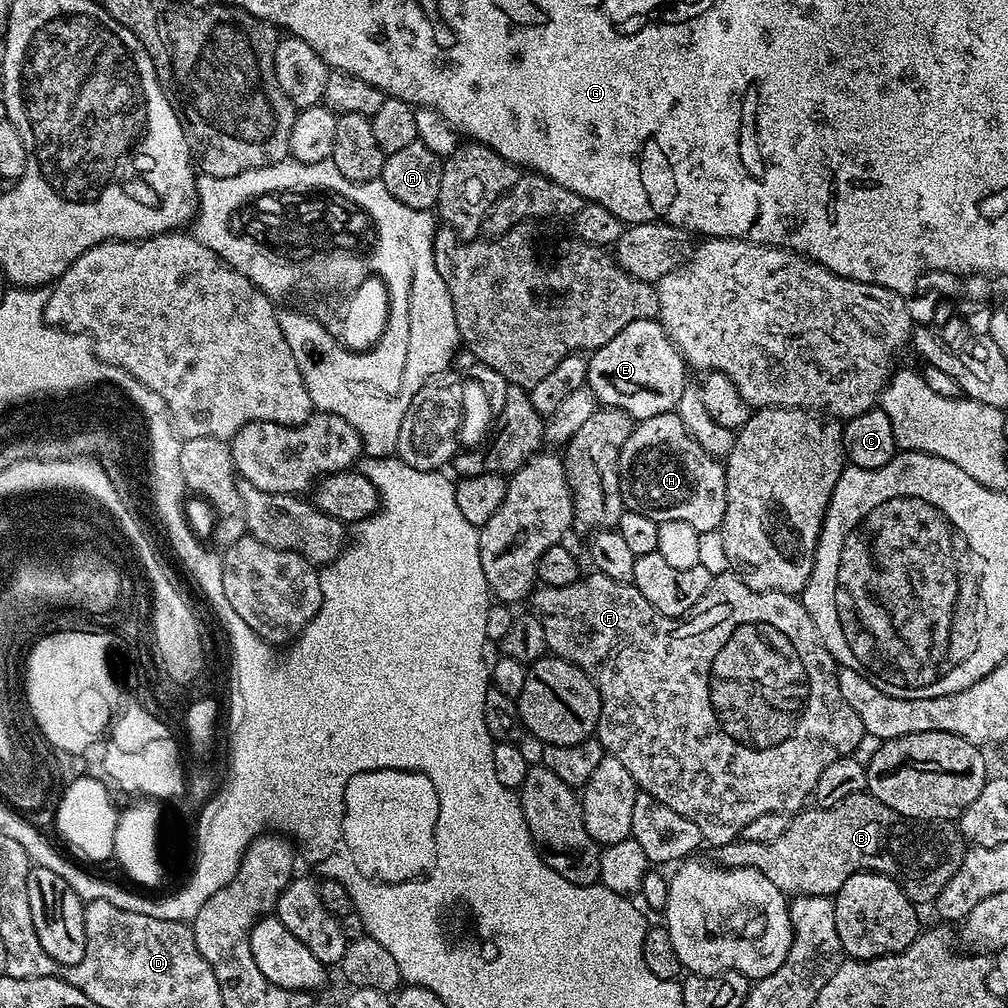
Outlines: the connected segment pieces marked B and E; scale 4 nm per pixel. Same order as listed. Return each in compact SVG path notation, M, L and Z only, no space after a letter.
M865 790L850 794L829 808L808 806L789 819L786 830L770 842L737 838L715 845L715 863L723 869L753 868L766 874L789 897L835 897L840 887L859 872L881 872L902 885L917 906L935 901L937 894L962 866L966 841L959 827L939 820L909 820L878 802Z
M656 318L630 322L626 330L614 334L587 361L586 387L594 394L597 405L622 410L636 422L673 411L686 386L684 357Z

